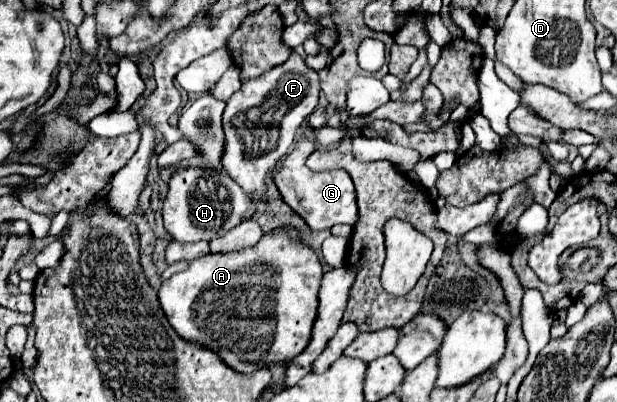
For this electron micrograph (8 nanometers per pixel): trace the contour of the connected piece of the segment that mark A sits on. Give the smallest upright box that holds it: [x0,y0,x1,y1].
[158,228,322,374]

